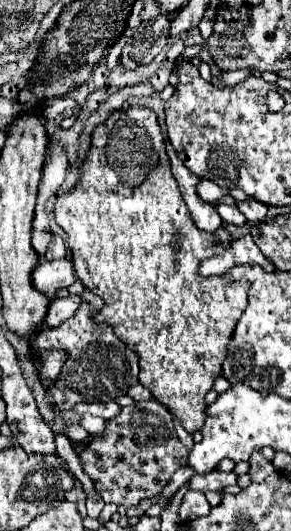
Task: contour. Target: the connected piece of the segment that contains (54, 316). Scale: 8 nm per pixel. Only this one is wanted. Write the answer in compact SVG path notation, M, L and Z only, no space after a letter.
M69 294L67 298L55 298L49 304L49 314L47 314L47 326L59 326L65 320L69 320L77 308L81 306L81 296L79 294Z

